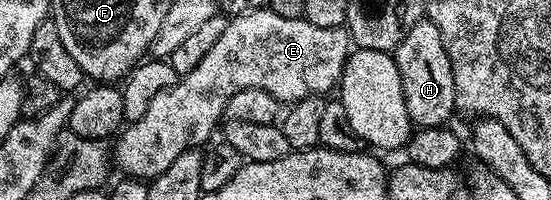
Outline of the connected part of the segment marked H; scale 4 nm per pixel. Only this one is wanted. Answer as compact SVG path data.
M421 18L409 33L405 41L397 45L393 52L397 69L400 71L401 89L404 90L405 108L416 128L442 127L451 114L456 114L455 86L453 85L453 65L449 53L445 53L445 41L441 41L441 32L429 18Z

